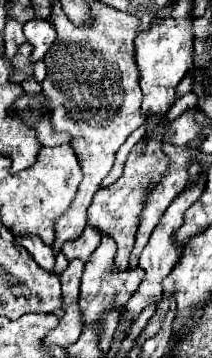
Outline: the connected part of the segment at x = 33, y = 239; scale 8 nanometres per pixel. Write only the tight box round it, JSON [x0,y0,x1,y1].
[17,236,55,272]

